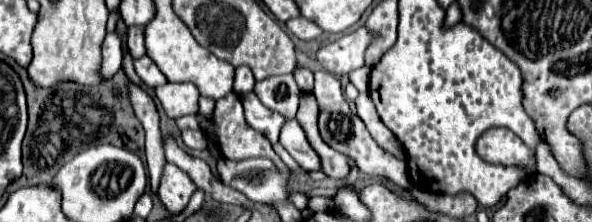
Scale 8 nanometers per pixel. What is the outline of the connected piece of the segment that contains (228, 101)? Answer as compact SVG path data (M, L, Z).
M231 92L231 94L227 94L225 98L217 100L217 104L215 104L215 114L213 114L213 124L209 124L207 120L201 118L201 128L203 128L203 130L215 130L223 158L233 160L233 162L239 162L239 160L245 160L245 158L251 158L251 156L265 156L265 158L269 158L269 160L279 168L279 174L281 174L283 178L287 178L287 180L293 180L293 178L295 178L295 174L293 174L293 172L279 160L279 156L273 152L271 142L269 142L263 134L255 132L255 130L247 124L245 116L243 116L243 106L241 106L239 94Z

